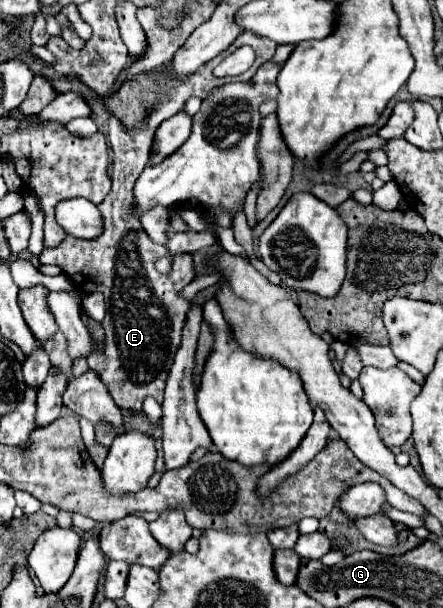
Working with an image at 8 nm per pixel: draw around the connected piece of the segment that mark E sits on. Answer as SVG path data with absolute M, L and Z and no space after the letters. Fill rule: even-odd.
M245 31L235 39L235 43L227 51L223 51L221 55L205 63L193 75L187 75L183 81L171 81L169 89L163 95L159 95L159 103L153 105L153 109L149 109L141 127L129 129L123 123L119 123L119 119L115 117L109 119L109 143L113 149L113 173L111 173L113 189L99 205L99 211L105 221L103 235L93 241L81 241L67 235L59 247L43 249L39 257L41 263L59 265L63 273L71 277L75 287L77 287L77 281L83 281L81 289L85 285L105 295L105 303L107 303L107 315L103 319L105 353L99 353L95 349L97 345L93 343L93 351L87 363L91 371L97 371L99 379L107 385L107 391L113 397L113 401L123 409L143 411L145 397L153 397L157 403L163 403L165 379L173 365L175 351L181 343L181 331L185 325L185 315L189 311L189 301L183 299L179 293L195 277L193 257L189 253L175 255L171 275L157 273L155 261L163 257L167 251L163 245L153 243L145 235L137 213L129 215L129 207L133 207L133 185L149 161L149 151L151 151L149 145L153 143L153 133L161 125L161 121L179 113L189 97L195 95L199 99L205 99L211 93L211 89L231 81L231 79L213 77L213 69L241 45L251 45L257 53L255 65L241 75L241 81L251 81L257 67L267 63L273 57L277 43L273 43L271 39L261 39L251 31Z

